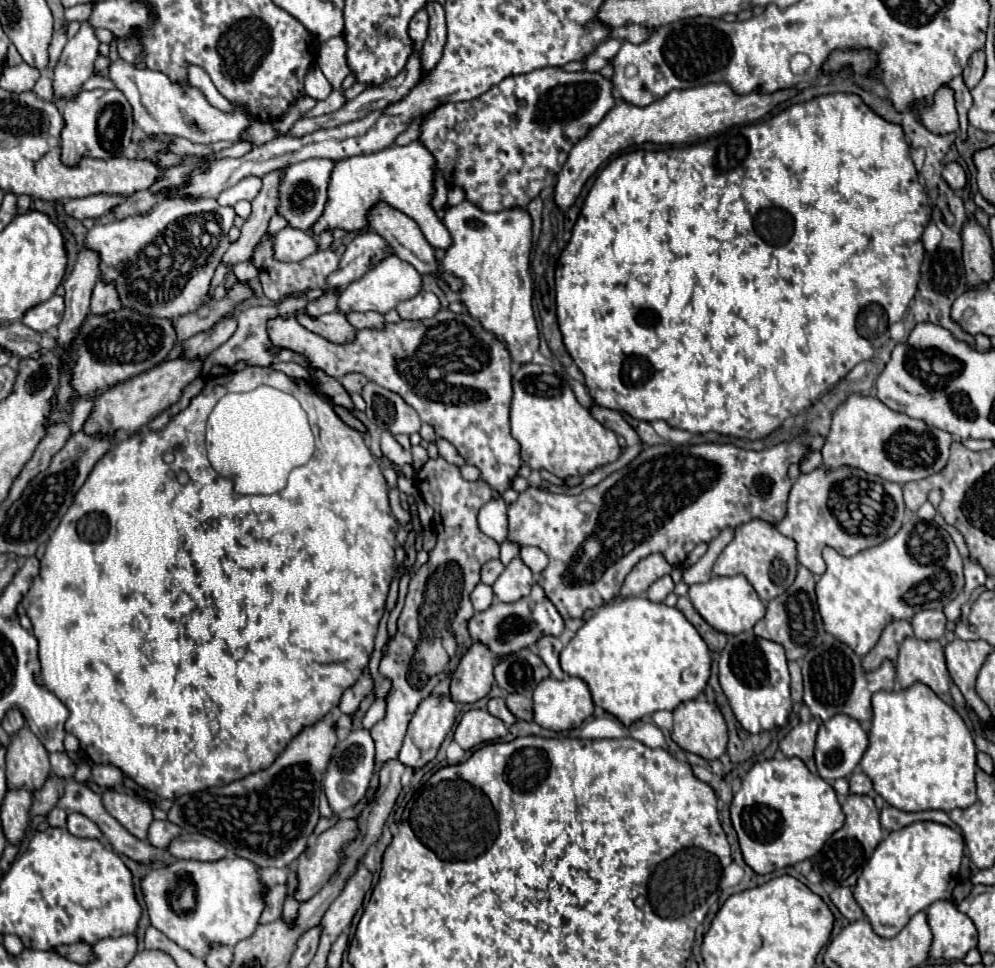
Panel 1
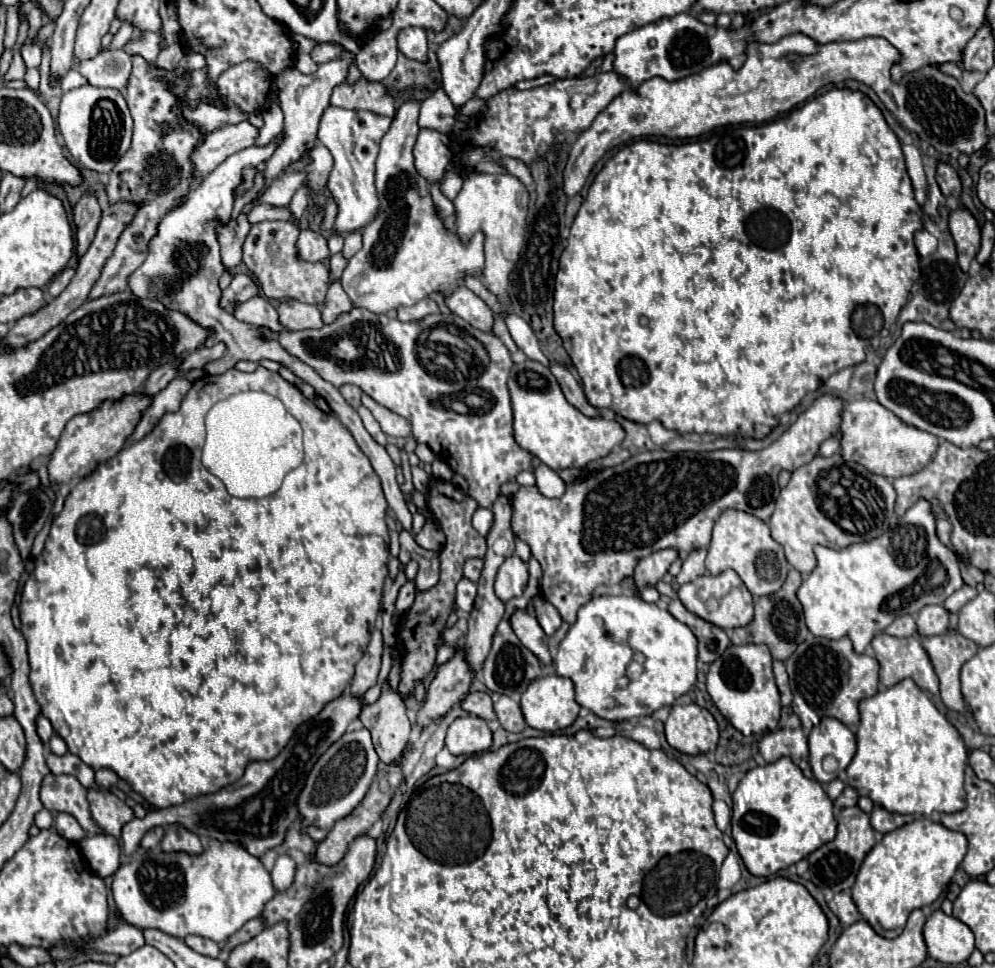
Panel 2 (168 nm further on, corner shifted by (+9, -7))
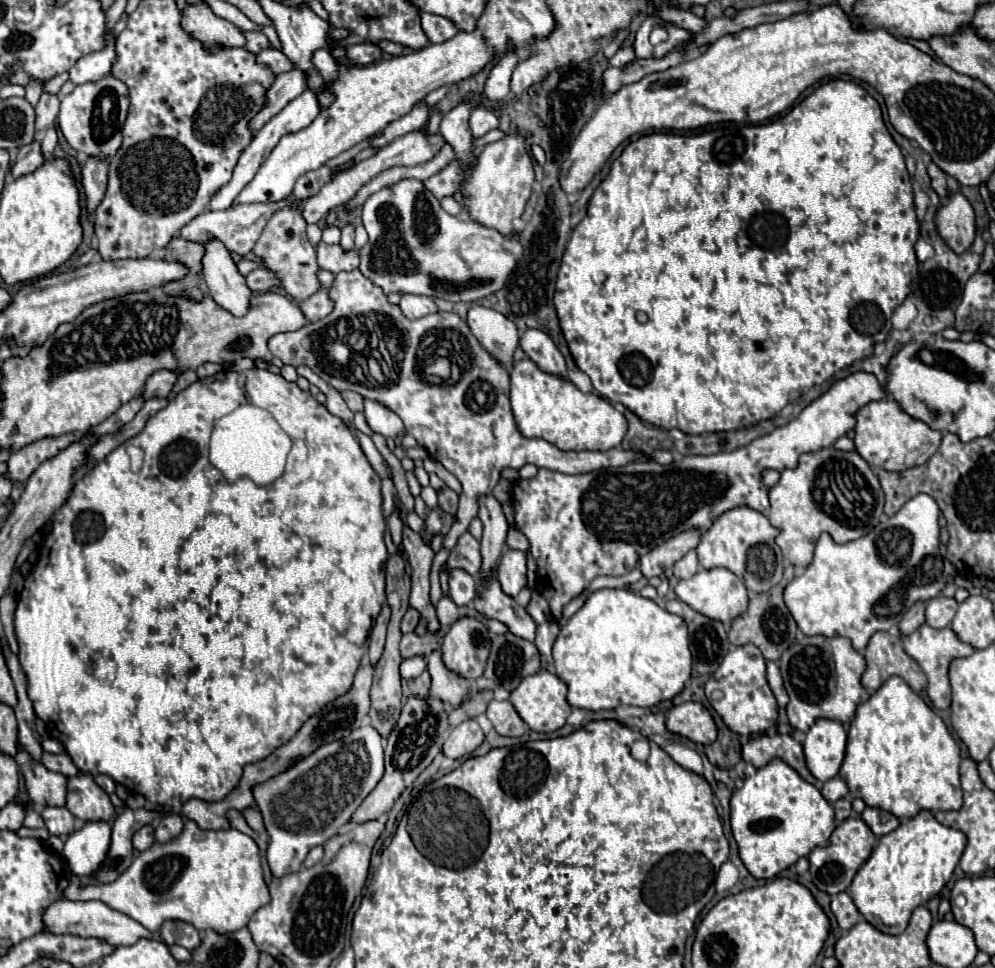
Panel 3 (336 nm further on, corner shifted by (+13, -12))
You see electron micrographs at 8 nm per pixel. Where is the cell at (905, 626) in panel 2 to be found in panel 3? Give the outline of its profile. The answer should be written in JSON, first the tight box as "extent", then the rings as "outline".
{"extent":[899,602,925,634],"outline":[[[917,602],[913,608],[909,608],[909,612],[901,618],[901,622],[899,622],[899,630],[901,630],[901,634],[911,634],[911,632],[915,632],[921,624],[925,622],[925,604],[923,602]]]}

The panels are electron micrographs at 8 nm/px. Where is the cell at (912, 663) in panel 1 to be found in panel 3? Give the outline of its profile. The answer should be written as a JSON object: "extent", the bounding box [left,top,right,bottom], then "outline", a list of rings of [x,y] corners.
{"extent":[861,632,927,692],"outline":[[[875,632],[865,648],[867,670],[861,684],[875,692],[891,676],[901,676],[915,692],[927,688],[927,676],[919,664],[903,650],[901,636],[893,632]]]}

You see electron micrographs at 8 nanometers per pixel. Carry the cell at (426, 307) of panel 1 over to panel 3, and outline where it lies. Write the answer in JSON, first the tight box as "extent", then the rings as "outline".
{"extent":[401,296,437,318],"outline":[[[401,296],[401,312],[407,316],[407,318],[423,318],[423,316],[429,316],[429,314],[435,314],[437,312],[437,306],[431,298],[427,296]]]}

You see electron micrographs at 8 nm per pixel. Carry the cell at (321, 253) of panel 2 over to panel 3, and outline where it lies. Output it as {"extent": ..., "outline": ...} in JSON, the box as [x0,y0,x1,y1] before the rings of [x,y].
{"extent":[317,242,357,274],"outline":[[[325,242],[317,244],[317,262],[321,270],[329,270],[333,274],[341,270],[355,270],[357,268],[357,250],[343,252],[341,246],[329,246]]]}

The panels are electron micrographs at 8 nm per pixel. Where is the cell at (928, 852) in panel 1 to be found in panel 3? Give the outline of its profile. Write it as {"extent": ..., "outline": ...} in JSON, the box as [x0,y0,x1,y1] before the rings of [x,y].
{"extent":[849,810,965,936],"outline":[[[929,810],[903,820],[897,830],[881,836],[873,854],[855,874],[849,890],[857,910],[879,932],[899,936],[907,928],[911,912],[937,896],[951,880],[963,856],[965,842],[963,832],[939,824]]]}

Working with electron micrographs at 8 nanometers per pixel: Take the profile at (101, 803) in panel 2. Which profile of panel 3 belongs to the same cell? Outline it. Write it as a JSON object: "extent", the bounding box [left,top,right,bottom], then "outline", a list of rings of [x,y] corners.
{"extent":[67,772,115,822],"outline":[[[85,772],[69,778],[67,810],[85,822],[113,822],[115,818],[109,796],[95,784],[93,776]]]}

